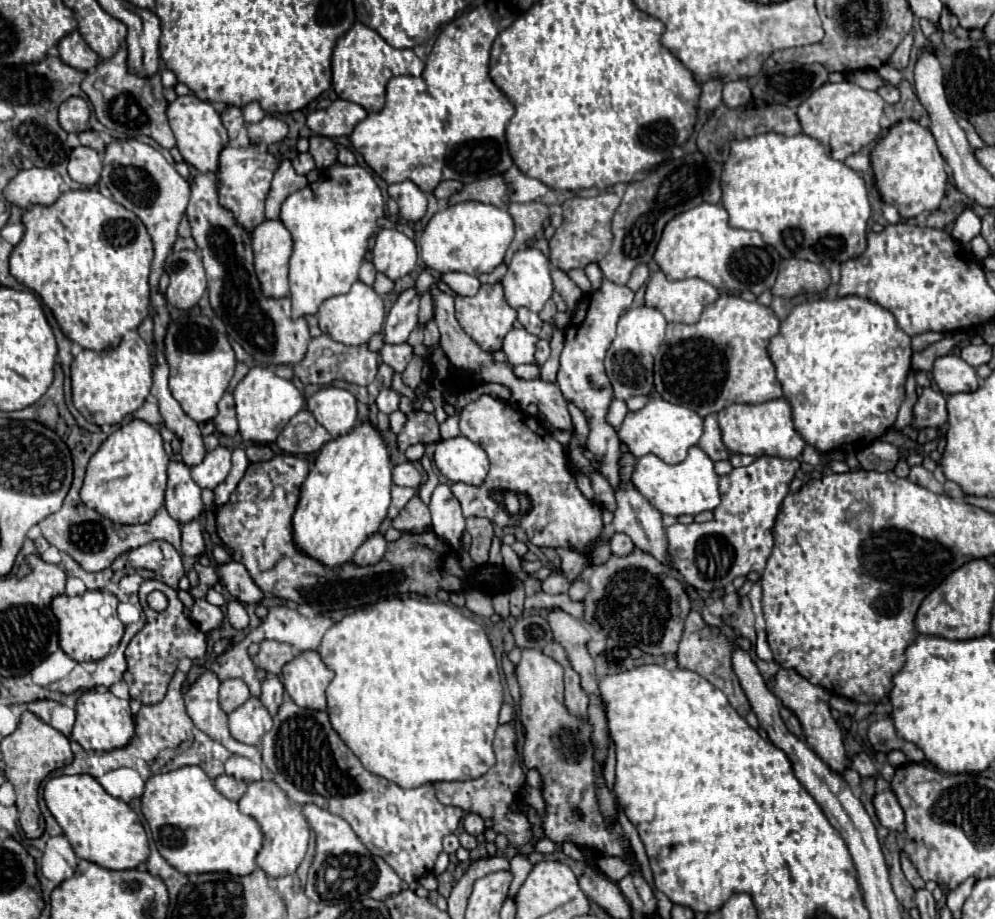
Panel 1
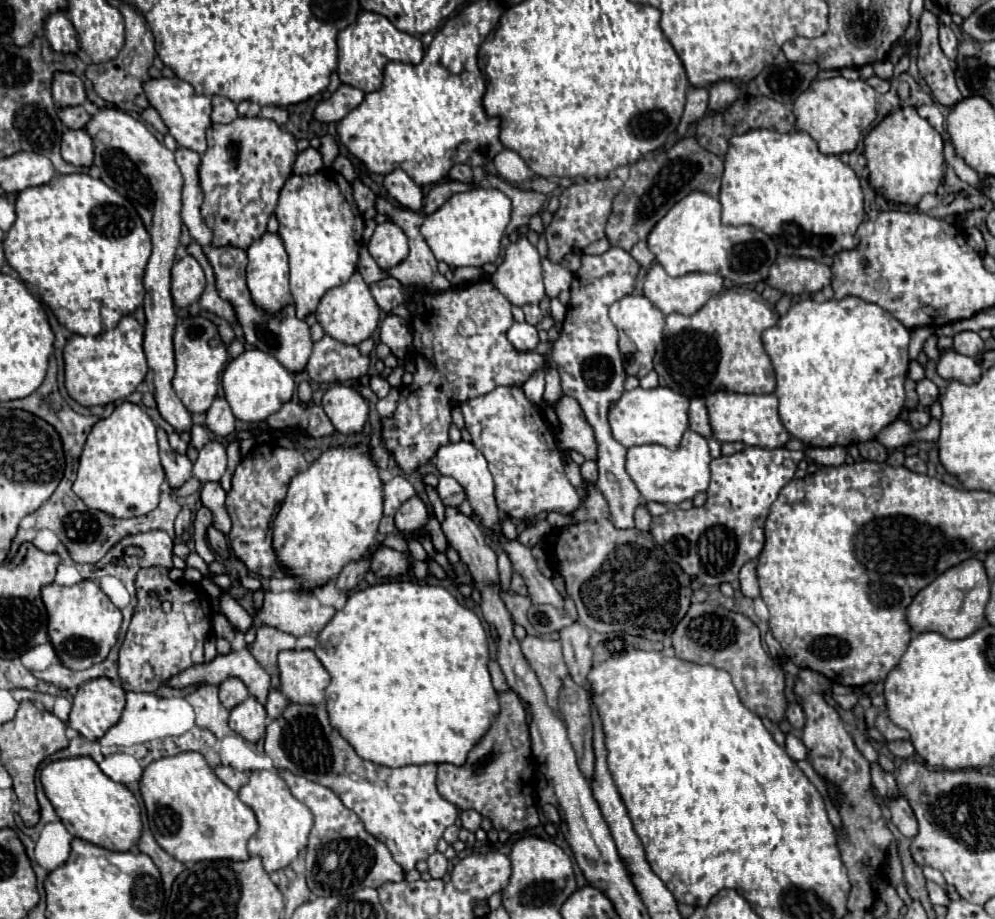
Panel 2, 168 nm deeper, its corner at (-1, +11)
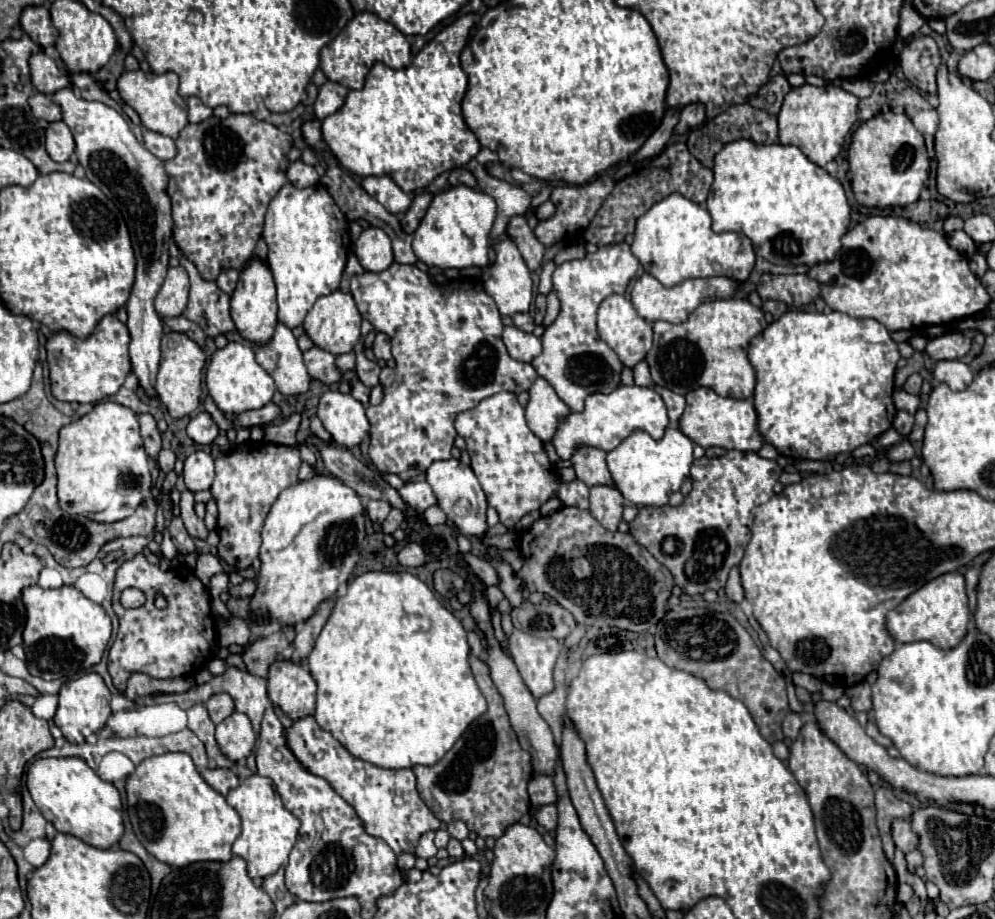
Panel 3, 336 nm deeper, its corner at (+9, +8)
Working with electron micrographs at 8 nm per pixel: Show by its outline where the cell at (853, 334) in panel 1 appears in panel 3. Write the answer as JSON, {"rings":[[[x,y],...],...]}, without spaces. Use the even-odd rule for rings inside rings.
{"rings":[[[797,310],[785,312],[779,320],[769,324],[765,328],[765,332],[757,334],[749,344],[749,360],[751,360],[751,366],[755,368],[755,374],[757,374],[753,404],[757,402],[757,430],[761,434],[761,438],[765,442],[769,442],[779,454],[793,458],[793,460],[833,460],[841,452],[853,452],[861,444],[873,442],[883,432],[887,432],[893,424],[895,406],[893,406],[891,396],[893,396],[893,374],[895,374],[899,358],[901,356],[897,350],[897,342],[891,340],[887,328],[877,320],[851,318],[851,316],[841,314],[841,312],[829,312],[829,314],[827,312],[823,312],[823,314],[819,314],[819,312],[797,312]]]}

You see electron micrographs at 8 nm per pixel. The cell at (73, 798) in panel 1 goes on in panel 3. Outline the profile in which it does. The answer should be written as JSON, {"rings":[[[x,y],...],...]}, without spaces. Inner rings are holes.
{"rings":[[[39,758],[27,770],[27,788],[41,810],[59,832],[77,836],[89,846],[111,848],[123,836],[121,796],[117,788],[101,780],[81,758]]]}

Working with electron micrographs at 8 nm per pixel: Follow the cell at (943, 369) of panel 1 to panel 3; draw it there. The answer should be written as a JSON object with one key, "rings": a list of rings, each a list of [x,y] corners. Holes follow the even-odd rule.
{"rings":[[[941,360],[935,364],[933,380],[947,384],[951,390],[965,390],[973,380],[973,372],[961,360]]]}

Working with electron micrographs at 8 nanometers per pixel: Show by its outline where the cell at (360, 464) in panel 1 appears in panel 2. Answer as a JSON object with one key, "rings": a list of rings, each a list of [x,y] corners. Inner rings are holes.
{"rings":[[[339,445],[329,447],[311,463],[303,473],[297,473],[289,483],[289,493],[275,517],[273,523],[273,547],[285,567],[285,571],[301,581],[305,589],[325,585],[329,579],[335,579],[343,565],[353,559],[359,559],[375,543],[377,527],[383,517],[383,481],[379,477],[379,467],[371,457],[369,447],[357,445]]]}

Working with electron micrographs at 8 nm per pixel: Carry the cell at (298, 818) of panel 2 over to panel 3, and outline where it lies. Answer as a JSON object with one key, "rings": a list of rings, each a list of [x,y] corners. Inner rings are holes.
{"rings":[[[259,774],[245,778],[235,790],[227,794],[225,800],[241,816],[241,834],[233,842],[233,854],[241,856],[247,862],[247,874],[251,878],[265,878],[269,874],[275,874],[283,864],[287,864],[289,852],[295,846],[299,820],[283,806],[271,780]]]}

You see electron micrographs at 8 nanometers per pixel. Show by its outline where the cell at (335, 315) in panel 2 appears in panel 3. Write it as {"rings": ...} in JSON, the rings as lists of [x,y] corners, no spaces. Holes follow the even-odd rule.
{"rings":[[[339,290],[327,294],[327,296],[321,296],[315,302],[315,306],[309,310],[303,326],[305,326],[307,336],[313,340],[313,344],[317,348],[327,350],[327,352],[331,352],[335,356],[351,352],[355,348],[355,344],[359,342],[359,338],[361,338],[361,330],[359,330],[361,314],[359,314],[359,310],[357,310],[357,306],[353,302],[353,296],[343,294]]]}

